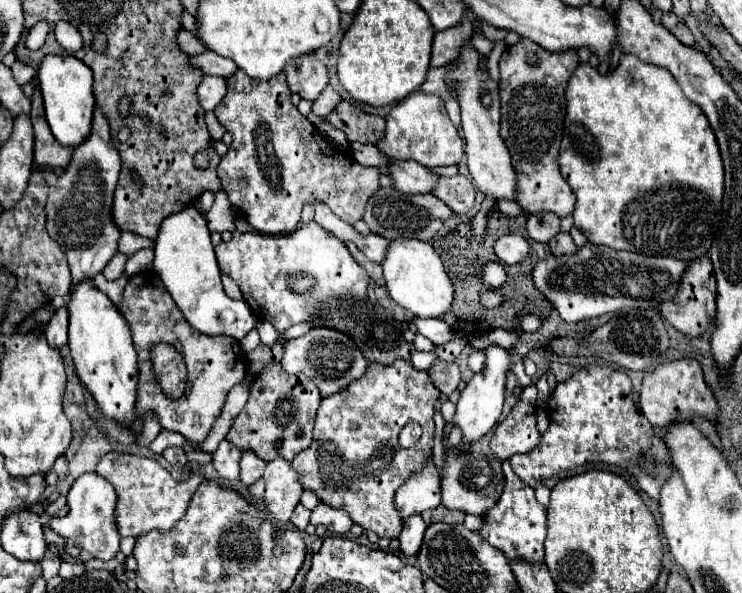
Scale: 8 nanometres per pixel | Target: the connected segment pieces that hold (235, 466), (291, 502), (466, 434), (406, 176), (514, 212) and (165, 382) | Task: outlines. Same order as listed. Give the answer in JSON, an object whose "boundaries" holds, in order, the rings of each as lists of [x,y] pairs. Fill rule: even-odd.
{"boundaries":[[[[223,440],[219,444],[219,448],[215,450],[215,454],[213,454],[213,466],[215,466],[215,470],[219,472],[219,476],[225,482],[235,484],[237,478],[239,478],[239,468],[241,468],[239,464],[241,464],[241,450]]],[[[275,458],[273,462],[267,464],[263,480],[265,480],[265,498],[263,498],[265,508],[279,522],[289,522],[303,492],[297,472],[293,472],[289,462],[285,462],[283,458]]],[[[489,344],[485,350],[485,368],[477,372],[467,388],[461,392],[461,398],[457,402],[457,412],[453,418],[453,424],[463,430],[463,442],[477,442],[481,436],[485,436],[499,420],[503,398],[505,398],[505,376],[511,368],[511,348],[503,348],[499,344]]],[[[395,160],[389,176],[403,194],[433,194],[439,182],[439,176],[431,168],[425,168],[415,160]]],[[[501,199],[497,201],[497,208],[509,217],[517,217],[519,215],[524,215],[523,210],[519,205],[513,200]]],[[[157,344],[153,348],[153,370],[165,394],[171,398],[181,396],[187,384],[187,368],[181,354],[169,344]]]]}

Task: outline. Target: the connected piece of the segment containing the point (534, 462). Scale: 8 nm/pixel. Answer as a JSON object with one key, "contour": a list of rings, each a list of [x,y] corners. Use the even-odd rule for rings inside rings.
{"contour":[[[585,366],[575,376],[569,376],[567,380],[557,384],[547,406],[549,406],[549,410],[547,410],[549,428],[545,434],[541,434],[539,444],[531,452],[515,454],[511,458],[513,472],[527,486],[535,488],[539,482],[553,478],[553,476],[561,476],[565,472],[571,472],[577,466],[607,464],[607,466],[617,466],[619,470],[625,470],[635,478],[643,478],[645,480],[645,494],[653,502],[659,502],[661,484],[665,484],[665,480],[669,480],[669,476],[673,472],[673,458],[669,456],[669,450],[665,448],[663,440],[653,436],[649,420],[645,420],[645,416],[641,412],[637,412],[635,402],[633,402],[631,380],[625,372],[609,370],[607,366],[603,366],[603,368],[601,366]]]}

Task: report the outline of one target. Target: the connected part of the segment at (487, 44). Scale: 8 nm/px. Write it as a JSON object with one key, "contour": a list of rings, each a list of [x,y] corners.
{"contour":[[[477,29],[471,39],[474,48],[481,56],[489,56],[494,46],[493,42],[485,38]]]}

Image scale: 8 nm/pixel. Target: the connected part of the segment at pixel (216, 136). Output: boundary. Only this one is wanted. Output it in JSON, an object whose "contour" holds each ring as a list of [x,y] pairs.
{"contour":[[[209,112],[209,114],[205,116],[205,122],[207,122],[207,128],[209,128],[211,138],[213,138],[213,140],[221,140],[221,136],[223,136],[225,128],[217,122],[217,118],[215,118],[215,114],[213,114],[213,112]]]}

